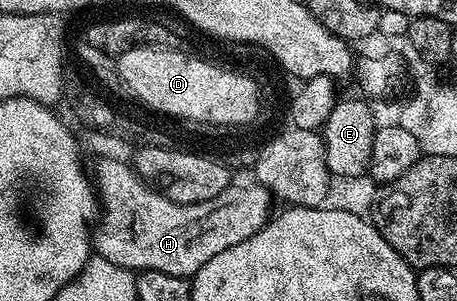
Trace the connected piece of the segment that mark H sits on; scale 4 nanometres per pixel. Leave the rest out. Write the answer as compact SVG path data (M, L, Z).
M106 163L106 169L100 174L100 181L102 181L102 191L100 187L100 195L106 198L106 208L102 211L102 220L99 221L98 227L96 223L96 230L93 232L92 241L96 246L97 254L103 255L108 261L112 261L121 267L127 267L129 271L159 271L160 273L172 273L173 275L181 275L183 277L192 277L202 268L205 263L212 261L212 257L216 257L216 253L224 253L224 249L232 249L232 245L240 245L240 241L248 241L248 237L255 235L264 224L271 218L272 210L270 211L270 203L272 204L272 196L265 187L262 187L257 181L249 181L243 187L231 185L225 187L222 192L216 197L212 197L203 203L174 203L167 195L163 195L161 190L154 191L137 170L126 170L125 167L119 166L118 163Z

